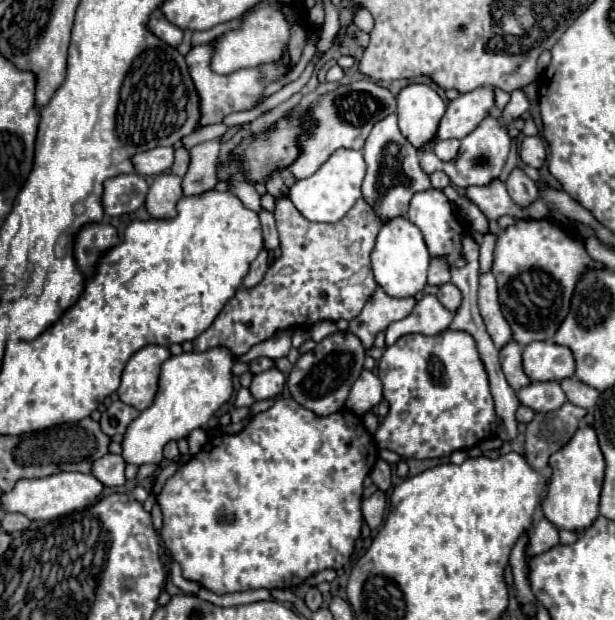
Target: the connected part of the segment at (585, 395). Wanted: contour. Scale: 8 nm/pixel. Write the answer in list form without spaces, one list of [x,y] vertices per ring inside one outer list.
[[[565,378],[561,382],[561,388],[565,392],[569,392],[569,402],[571,404],[579,404],[581,408],[591,408],[597,402],[597,398],[599,398],[599,392],[595,388],[583,384],[577,378]]]

